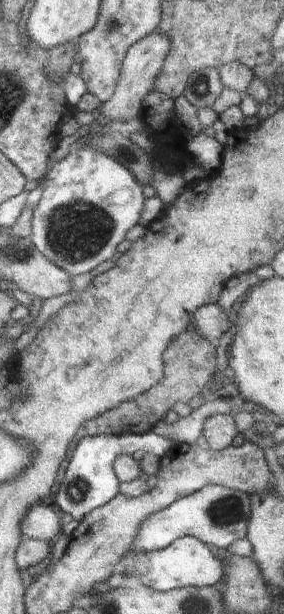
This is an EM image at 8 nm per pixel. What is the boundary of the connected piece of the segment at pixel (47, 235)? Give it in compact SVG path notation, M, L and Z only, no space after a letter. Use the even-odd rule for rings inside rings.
M84 144L76 146L65 159L55 163L46 175L39 205L31 217L29 239L35 249L48 261L67 271L73 279L93 271L107 259L116 258L117 246L126 239L127 232L139 223L150 192L131 175L128 167L123 167L99 149L91 149Z

